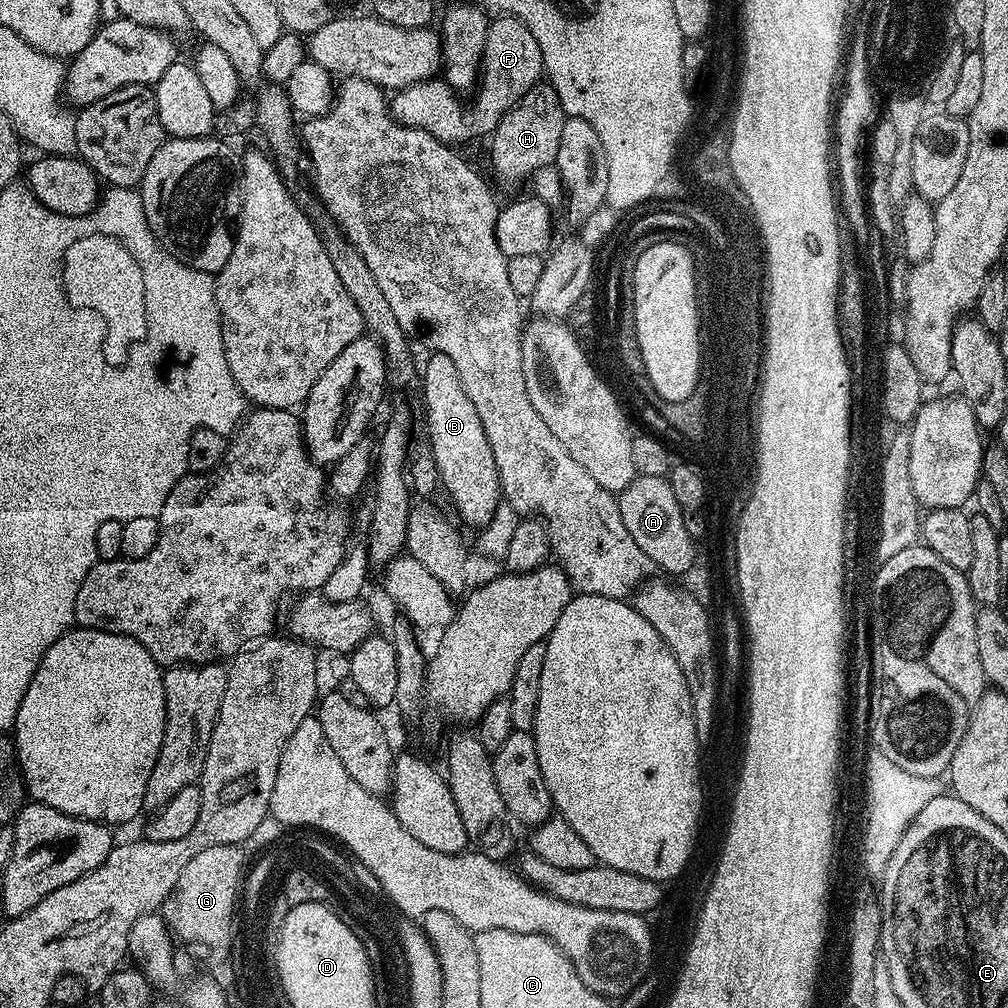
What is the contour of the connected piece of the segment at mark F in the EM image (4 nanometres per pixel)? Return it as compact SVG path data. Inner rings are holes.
M497 15L488 25L484 62L478 87L471 97L472 104L464 108L460 101L463 99L452 91L447 80L433 78L399 89L393 95L396 97L391 97L390 111L399 124L426 130L446 145L461 146L475 136L487 137L491 134L505 114L519 104L533 86L541 83L543 76L542 50L538 50L534 34L530 34L518 18Z

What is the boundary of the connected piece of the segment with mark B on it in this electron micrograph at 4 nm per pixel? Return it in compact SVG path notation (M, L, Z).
M432 352L429 357L424 364L424 412L428 415L428 438L432 446L430 455L436 463L439 481L443 488L445 486L448 490L461 518L466 523L473 524L473 529L479 530L488 525L490 518L494 518L494 510L498 510L502 502L500 475L494 462L494 450L490 450L486 430L482 430L482 418L478 418L478 410L474 410L474 402L470 402L462 386L462 378L458 378L454 361L441 352Z

